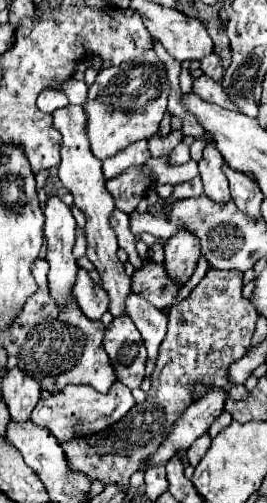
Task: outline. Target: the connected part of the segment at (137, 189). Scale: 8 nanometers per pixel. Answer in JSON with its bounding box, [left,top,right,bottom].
[107,165,151,215]

